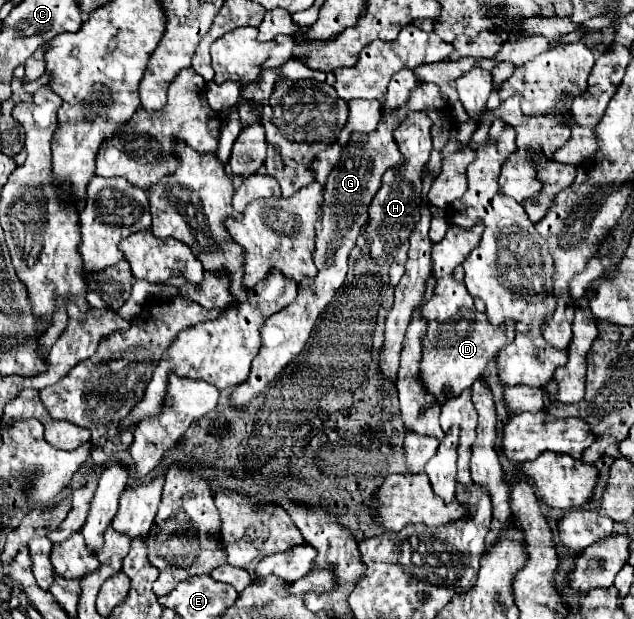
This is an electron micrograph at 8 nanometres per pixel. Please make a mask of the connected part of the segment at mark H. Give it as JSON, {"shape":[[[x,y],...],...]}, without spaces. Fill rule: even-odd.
{"shape":[[[411,113],[401,121],[397,131],[393,131],[397,147],[401,147],[403,163],[397,169],[387,169],[383,175],[381,189],[373,197],[369,207],[369,225],[365,229],[365,239],[371,247],[371,255],[381,265],[405,265],[407,249],[409,249],[409,235],[415,223],[419,221],[421,209],[421,173],[427,165],[431,155],[431,121],[425,113]]]}

